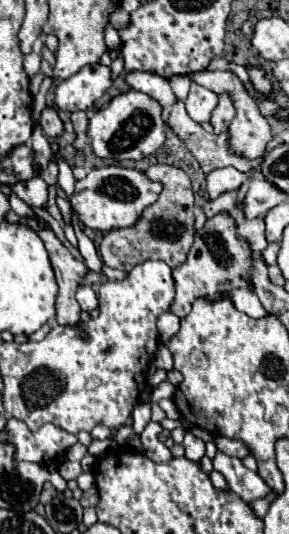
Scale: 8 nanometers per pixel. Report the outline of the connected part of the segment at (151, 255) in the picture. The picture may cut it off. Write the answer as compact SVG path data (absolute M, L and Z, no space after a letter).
M153 164L145 170L145 176L163 186L155 204L145 208L141 220L133 224L133 228L117 228L111 230L103 240L99 254L103 262L111 268L123 266L127 272L145 260L163 260L169 266L177 266L185 262L187 252L193 244L195 236L195 204L189 176L169 164Z

